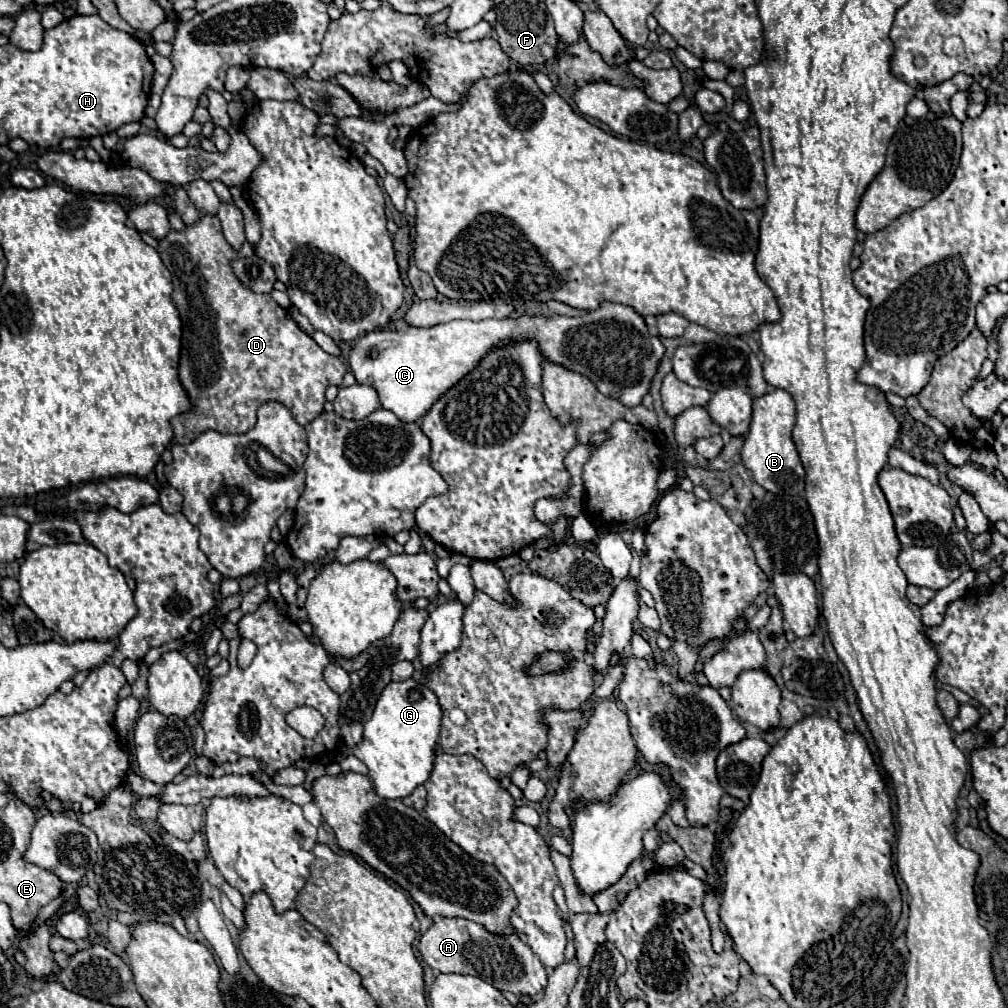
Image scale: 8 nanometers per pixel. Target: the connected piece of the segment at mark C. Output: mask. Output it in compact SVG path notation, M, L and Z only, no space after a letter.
M603 302L597 310L587 312L579 318L569 316L521 316L521 318L505 318L505 320L451 320L445 324L437 324L431 328L415 328L409 326L407 330L373 330L363 334L359 340L355 340L351 352L349 352L349 368L355 374L359 384L367 384L377 390L381 408L393 412L399 416L399 420L417 422L421 416L427 414L427 410L433 406L433 402L447 392L453 384L457 384L465 374L469 374L479 360L493 348L503 346L521 338L531 338L539 342L543 358L561 364L573 372L585 374L601 394L619 400L621 404L633 408L641 404L641 398L649 392L651 378L657 372L657 364L665 352L665 346L661 344L659 336L653 336L643 320L633 308L627 308L623 304L611 304Z

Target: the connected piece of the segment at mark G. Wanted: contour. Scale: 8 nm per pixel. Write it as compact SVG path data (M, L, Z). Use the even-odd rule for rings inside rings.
M409 678L403 682L391 682L385 686L385 690L381 692L375 704L371 720L365 724L363 740L355 748L347 750L349 754L355 754L361 762L365 762L365 766L369 768L373 786L381 798L387 798L387 800L405 798L417 786L421 786L427 780L427 776L431 776L431 768L435 762L435 746L441 732L441 718L443 718L443 710L441 710L439 698L425 684Z

